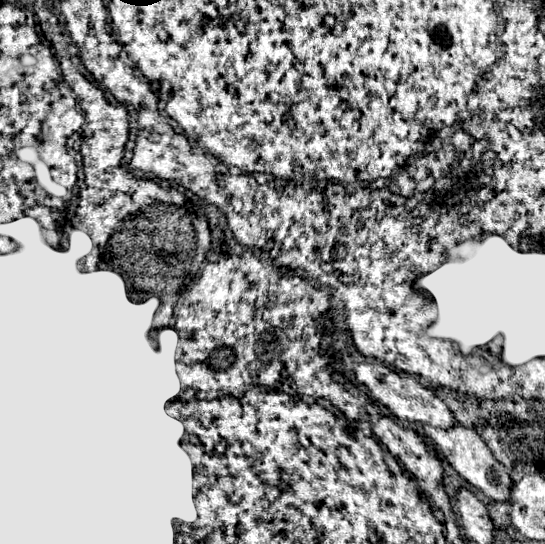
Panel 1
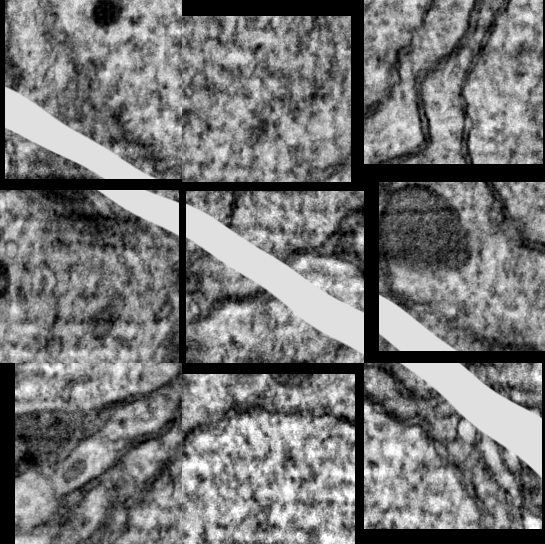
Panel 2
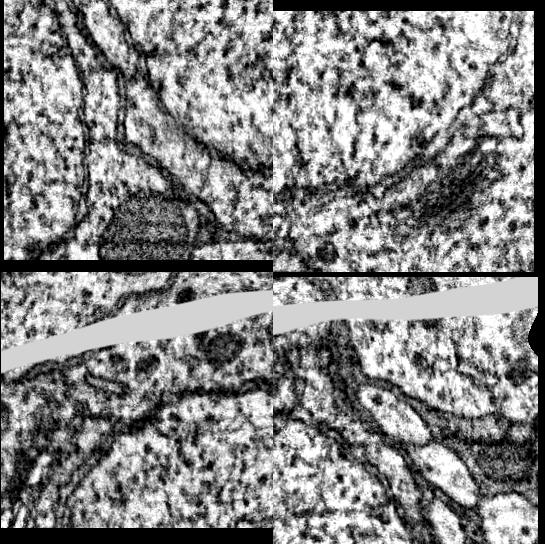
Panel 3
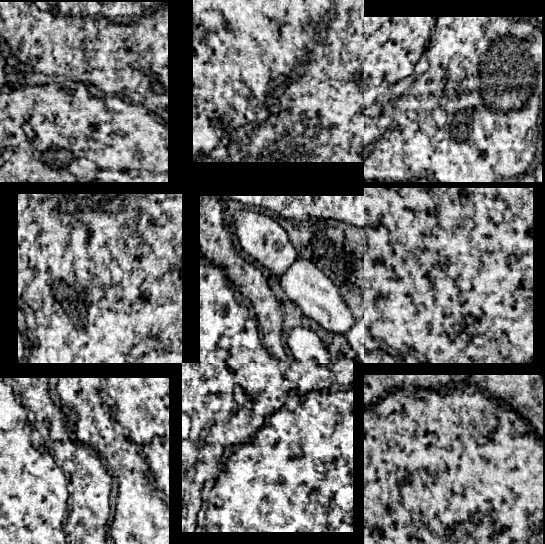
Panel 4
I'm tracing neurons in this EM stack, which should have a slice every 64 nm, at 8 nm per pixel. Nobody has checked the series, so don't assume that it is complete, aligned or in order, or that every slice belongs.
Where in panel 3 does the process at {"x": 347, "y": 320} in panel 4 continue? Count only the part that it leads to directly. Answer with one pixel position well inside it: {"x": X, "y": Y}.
{"x": 442, "y": 466}

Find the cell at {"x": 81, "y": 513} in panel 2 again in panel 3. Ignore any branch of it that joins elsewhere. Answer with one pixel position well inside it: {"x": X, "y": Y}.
{"x": 446, "y": 523}

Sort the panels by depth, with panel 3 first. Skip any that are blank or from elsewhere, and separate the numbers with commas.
3, 1, 2, 4

